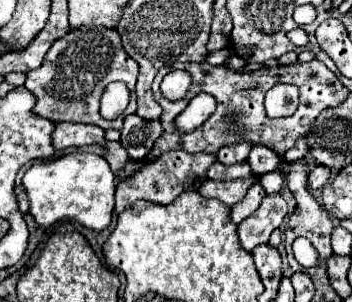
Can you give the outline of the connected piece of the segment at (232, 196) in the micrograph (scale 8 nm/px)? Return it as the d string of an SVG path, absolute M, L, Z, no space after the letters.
M250 175L246 179L234 179L230 183L214 183L214 181L204 181L204 185L200 187L200 193L204 197L216 197L226 205L236 205L238 201L242 201L242 197L246 195L246 191L258 183L258 175Z

